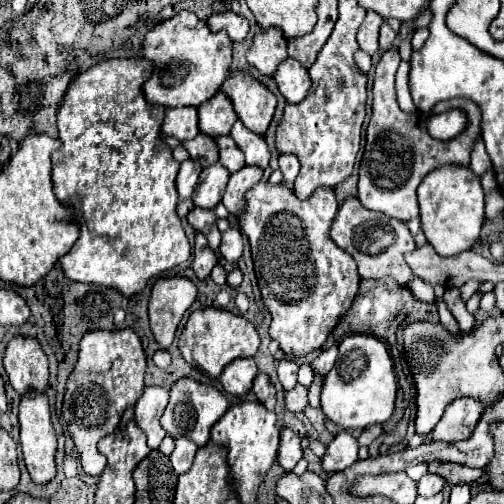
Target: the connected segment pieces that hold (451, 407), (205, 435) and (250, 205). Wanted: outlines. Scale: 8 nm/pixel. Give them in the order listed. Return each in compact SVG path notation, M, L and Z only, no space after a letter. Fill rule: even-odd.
M456 398L444 410L442 420L438 422L438 426L432 432L432 440L460 442L460 440L470 438L482 412L484 412L484 404L480 404L478 400Z
M180 378L170 390L170 402L160 418L160 424L166 428L166 432L172 438L190 438L198 446L206 446L210 440L212 426L224 416L226 410L228 410L228 400L218 388L196 382L194 378Z
M262 180L260 184L254 184L254 188L248 190L244 212L240 212L238 216L238 228L250 242L262 300L272 316L270 336L280 344L280 348L288 356L294 358L306 356L322 348L328 334L348 312L358 292L360 276L356 272L354 258L328 238L328 230L336 212L338 212L338 202L332 188L318 188L314 196L310 196L308 200L300 200L286 186Z

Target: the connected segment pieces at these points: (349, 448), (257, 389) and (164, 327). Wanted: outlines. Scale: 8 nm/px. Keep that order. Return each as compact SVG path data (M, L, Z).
M342 430L326 446L326 454L322 458L322 470L334 474L348 468L356 460L358 460L358 442L350 432Z
M258 374L258 378L254 380L254 386L252 386L252 390L254 390L254 394L258 396L258 400L260 402L264 402L268 396L274 396L274 386L272 386L272 382L270 382L270 378L268 378L268 374Z
M186 276L160 278L150 294L150 324L160 348L168 348L186 310L196 300L196 286Z

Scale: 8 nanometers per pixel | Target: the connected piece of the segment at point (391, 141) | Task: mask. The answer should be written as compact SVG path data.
M396 46L384 50L380 62L376 64L374 86L372 86L372 94L374 94L372 118L366 130L366 146L364 146L364 156L360 164L358 200L368 210L376 210L386 216L408 222L410 218L418 216L416 188L430 170L444 164L468 166L472 144L476 144L476 136L480 136L480 108L476 108L472 100L464 100L464 98L452 98L448 102L440 102L436 106L436 112L446 112L448 108L458 106L466 110L470 124L466 132L462 132L454 140L442 142L432 138L426 130L426 114L422 112L406 114L398 108L396 90L394 90L394 74L398 70L398 64L400 64L400 54Z

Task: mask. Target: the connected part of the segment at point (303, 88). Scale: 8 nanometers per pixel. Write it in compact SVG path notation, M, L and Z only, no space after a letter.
M286 58L280 62L278 70L272 76L278 84L280 94L286 98L286 102L300 102L310 90L310 76L308 70L294 58Z

